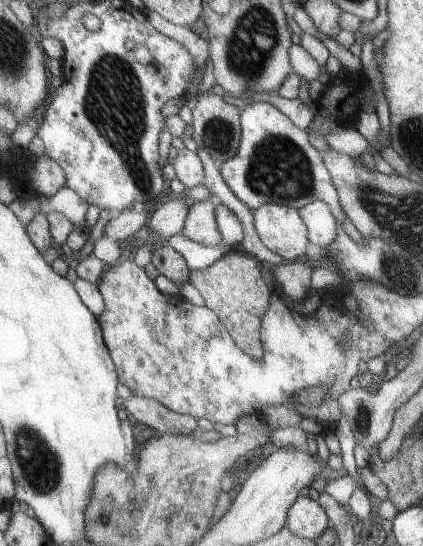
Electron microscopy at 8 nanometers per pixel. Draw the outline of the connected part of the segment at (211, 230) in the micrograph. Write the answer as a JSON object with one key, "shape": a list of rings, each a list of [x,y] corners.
{"shape":[[[198,201],[188,209],[182,233],[190,241],[203,246],[221,244],[222,235],[218,229],[216,211],[217,208],[210,201]]]}

